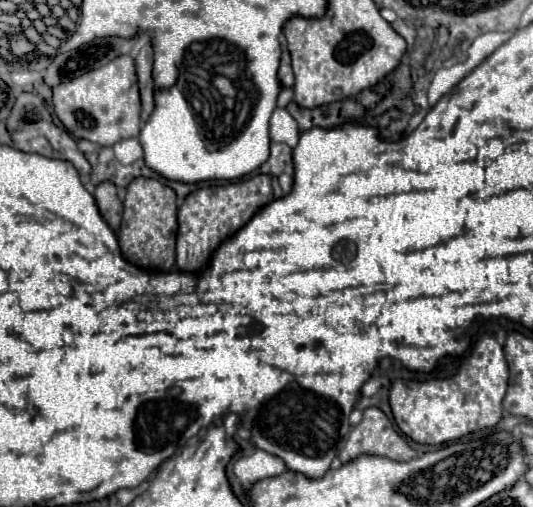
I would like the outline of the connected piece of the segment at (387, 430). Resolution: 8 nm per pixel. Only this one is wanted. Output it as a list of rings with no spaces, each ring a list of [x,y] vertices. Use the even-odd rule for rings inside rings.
[[[368,407],[364,411],[364,419],[350,431],[350,439],[340,451],[340,461],[348,463],[362,453],[386,455],[396,461],[408,461],[416,457],[416,451],[406,443],[406,439],[394,429],[390,419],[378,407]]]

